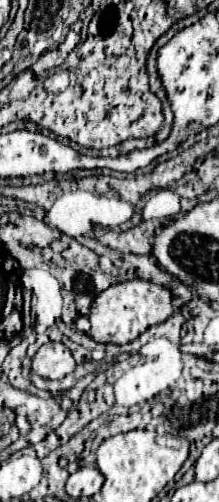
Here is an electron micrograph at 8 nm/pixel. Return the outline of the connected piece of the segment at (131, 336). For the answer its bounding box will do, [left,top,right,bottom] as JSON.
[89,280,175,344]

